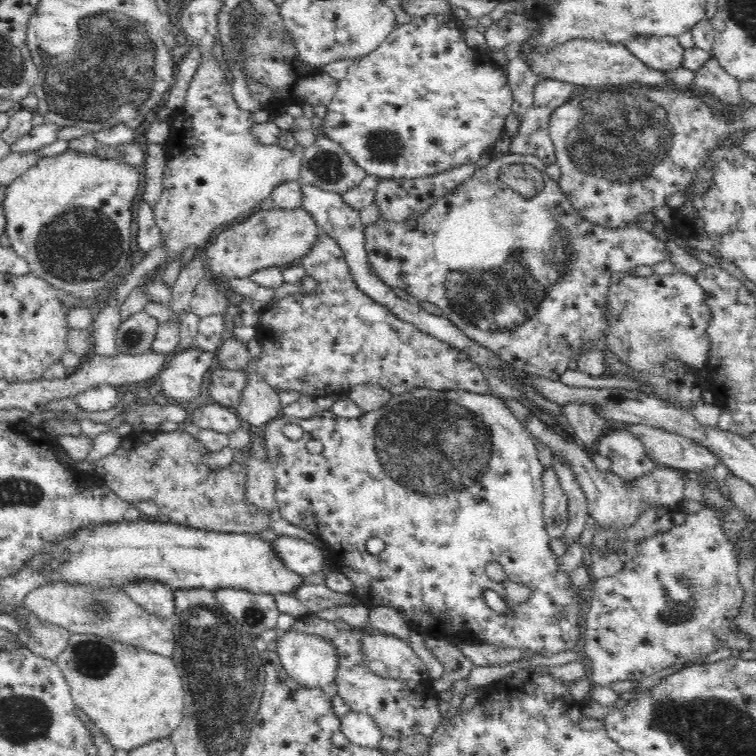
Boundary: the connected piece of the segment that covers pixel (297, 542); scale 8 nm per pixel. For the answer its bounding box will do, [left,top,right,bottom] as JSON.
[272,536,326,574]

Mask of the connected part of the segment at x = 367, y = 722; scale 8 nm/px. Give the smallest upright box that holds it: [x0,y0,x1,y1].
[339,711,383,748]

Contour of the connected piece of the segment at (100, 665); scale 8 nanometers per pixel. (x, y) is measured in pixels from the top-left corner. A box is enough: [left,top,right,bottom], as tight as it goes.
[56,633,184,750]

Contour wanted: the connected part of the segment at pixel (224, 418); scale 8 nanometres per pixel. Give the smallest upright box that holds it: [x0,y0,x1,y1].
[192,400,245,434]

